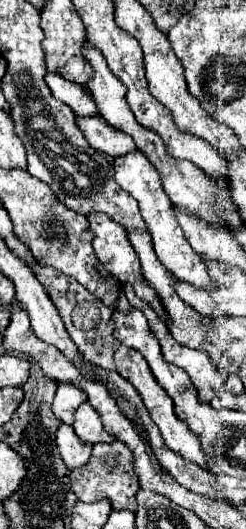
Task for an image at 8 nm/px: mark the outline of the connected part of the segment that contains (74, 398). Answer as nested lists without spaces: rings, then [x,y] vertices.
[[[59,383],[53,401],[53,413],[57,415],[59,421],[73,425],[73,413],[85,399],[87,399],[85,391],[81,391],[73,383]]]

